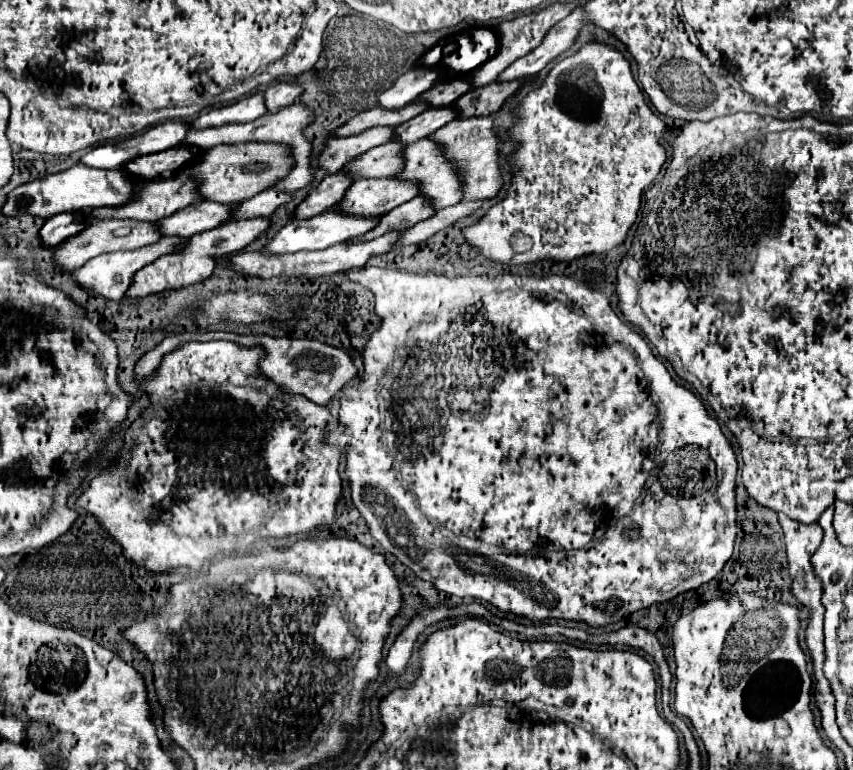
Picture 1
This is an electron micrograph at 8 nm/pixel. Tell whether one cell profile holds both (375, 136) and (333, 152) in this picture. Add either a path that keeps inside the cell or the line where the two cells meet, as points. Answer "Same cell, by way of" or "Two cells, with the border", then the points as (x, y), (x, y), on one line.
Same cell, by way of (353, 142)

